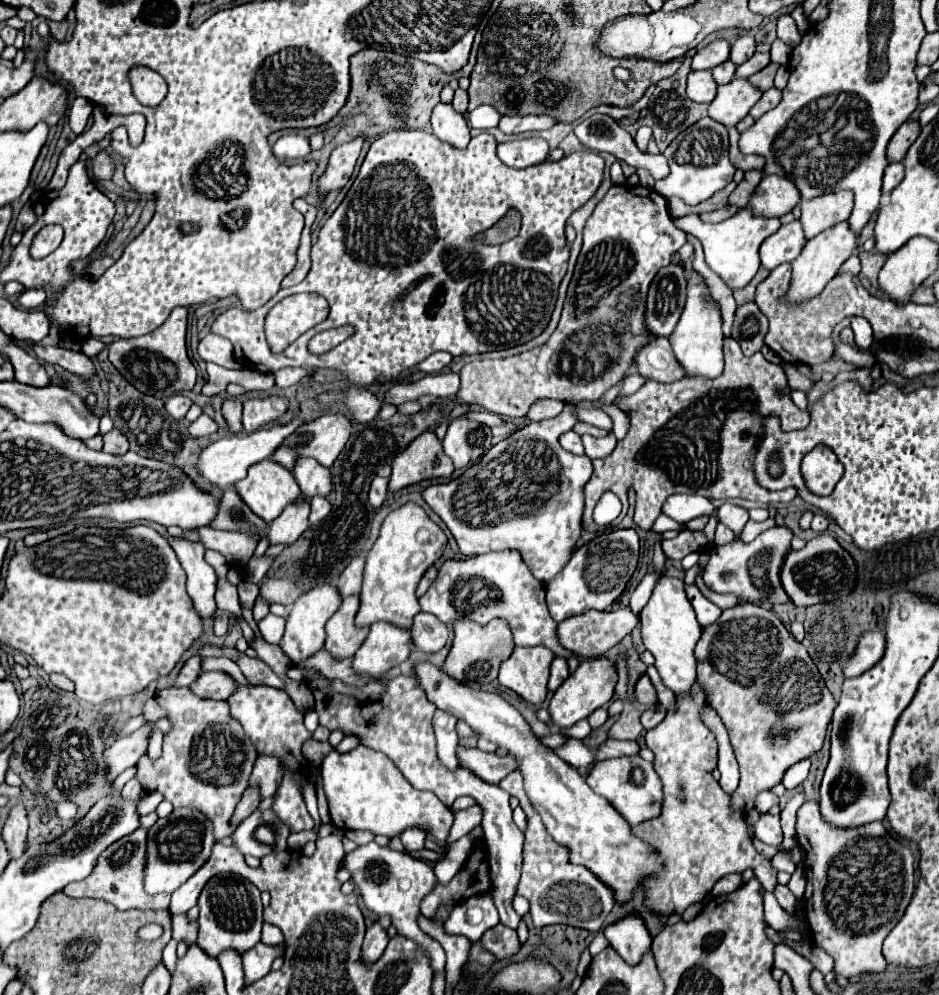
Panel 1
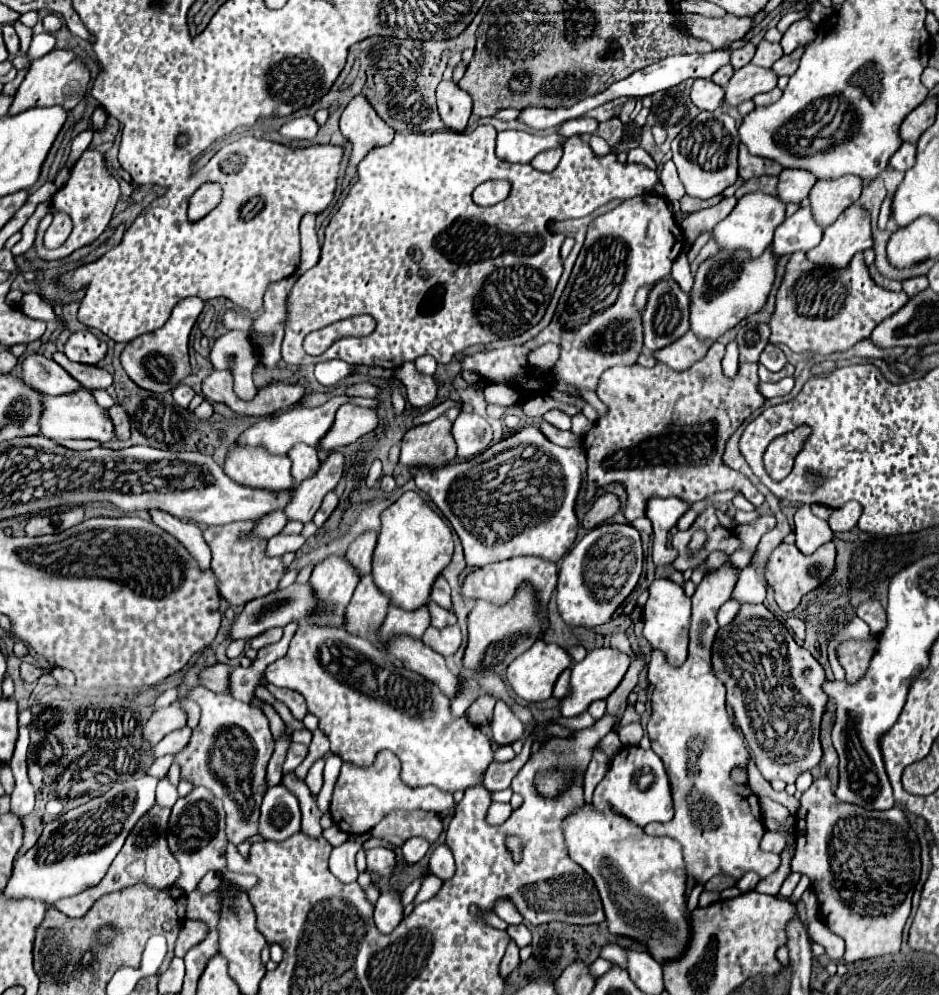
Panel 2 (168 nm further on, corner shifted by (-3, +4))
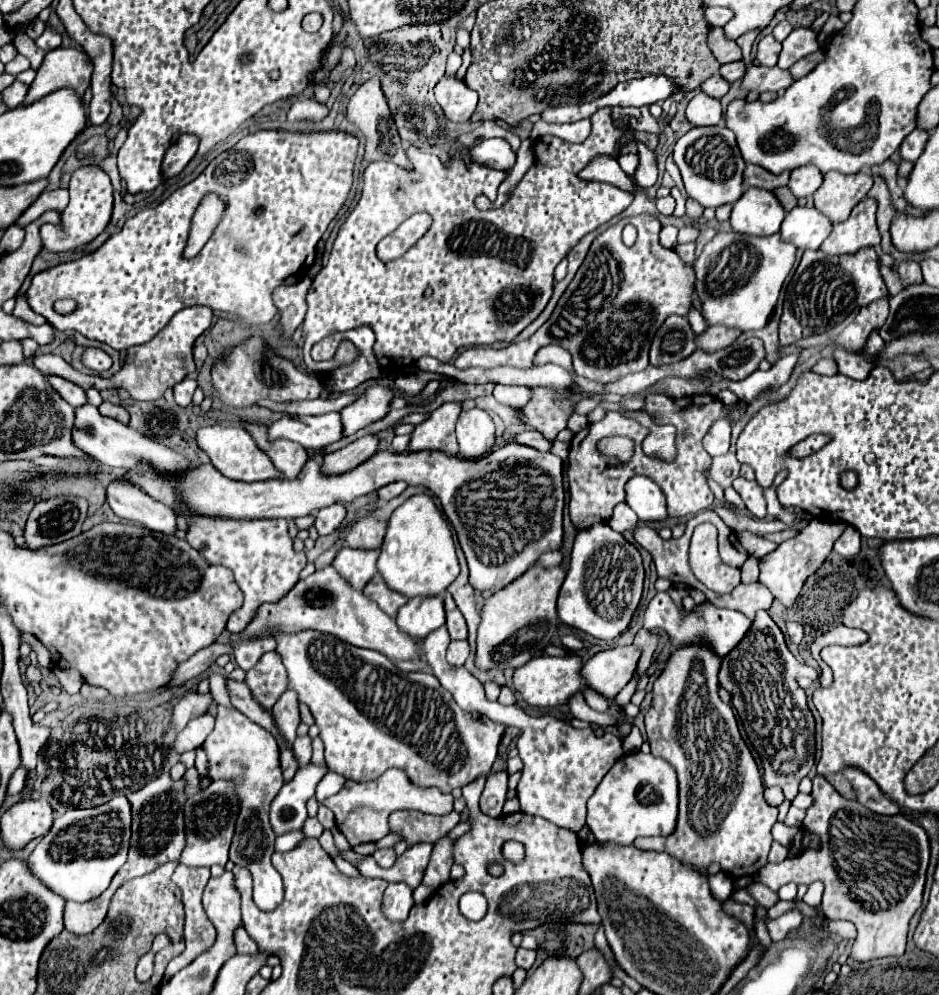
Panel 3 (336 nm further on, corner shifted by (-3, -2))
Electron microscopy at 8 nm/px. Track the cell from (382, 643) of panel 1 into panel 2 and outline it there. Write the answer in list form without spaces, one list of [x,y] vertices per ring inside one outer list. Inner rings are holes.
[[[426,604],[414,612],[390,606],[388,616],[382,624],[382,636],[390,638],[396,634],[408,634],[414,638],[422,638],[428,626],[430,626],[430,612],[426,610]]]

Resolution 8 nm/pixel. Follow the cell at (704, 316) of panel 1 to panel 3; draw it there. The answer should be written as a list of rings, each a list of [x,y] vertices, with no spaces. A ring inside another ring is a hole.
[[[734,232],[716,234],[694,262],[696,292],[702,302],[702,316],[708,326],[728,326],[746,330],[760,330],[776,306],[780,288],[792,270],[796,248],[780,240],[780,234],[766,238],[738,236]]]

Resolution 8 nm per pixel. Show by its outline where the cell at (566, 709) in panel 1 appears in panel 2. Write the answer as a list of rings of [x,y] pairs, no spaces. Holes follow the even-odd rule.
[[[594,648],[586,654],[582,662],[572,664],[572,680],[570,680],[570,696],[560,702],[560,712],[564,718],[572,718],[582,714],[594,700],[604,700],[612,694],[612,690],[622,682],[626,670],[630,666],[630,656],[616,648]]]

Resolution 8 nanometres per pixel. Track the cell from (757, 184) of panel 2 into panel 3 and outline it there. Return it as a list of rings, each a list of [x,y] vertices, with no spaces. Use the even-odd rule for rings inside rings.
[[[786,186],[772,190],[772,194],[778,198],[778,202],[782,204],[782,208],[784,208],[786,212],[788,212],[788,210],[792,210],[792,208],[796,206],[796,196],[794,196]]]

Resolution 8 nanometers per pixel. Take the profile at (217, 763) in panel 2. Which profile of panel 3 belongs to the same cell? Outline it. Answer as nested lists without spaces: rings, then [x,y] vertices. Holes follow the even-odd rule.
[[[216,708],[216,726],[202,744],[208,754],[208,776],[212,780],[230,780],[234,784],[234,794],[240,800],[240,812],[236,818],[236,832],[230,846],[230,860],[250,868],[254,876],[254,902],[260,910],[278,908],[284,898],[284,886],[280,874],[272,868],[270,856],[274,854],[274,832],[268,822],[270,800],[284,786],[280,770],[280,750],[278,742],[270,732],[248,716],[234,708]]]

